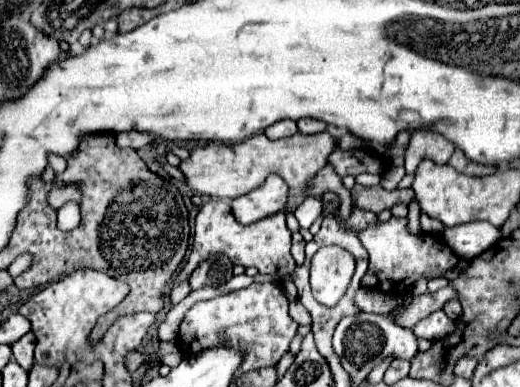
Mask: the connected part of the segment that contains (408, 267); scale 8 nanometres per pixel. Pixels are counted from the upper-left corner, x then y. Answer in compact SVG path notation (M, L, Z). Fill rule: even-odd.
M392 217L386 223L370 225L368 229L358 233L360 243L370 255L368 275L378 277L378 283L362 283L364 287L382 289L386 293L392 293L394 287L402 287L404 291L404 289L410 289L422 275L426 275L428 279L440 277L444 275L444 271L452 269L458 263L458 257L452 253L452 249L442 239L438 239L436 235L426 235L426 233L412 235L406 223L408 223L406 219Z

